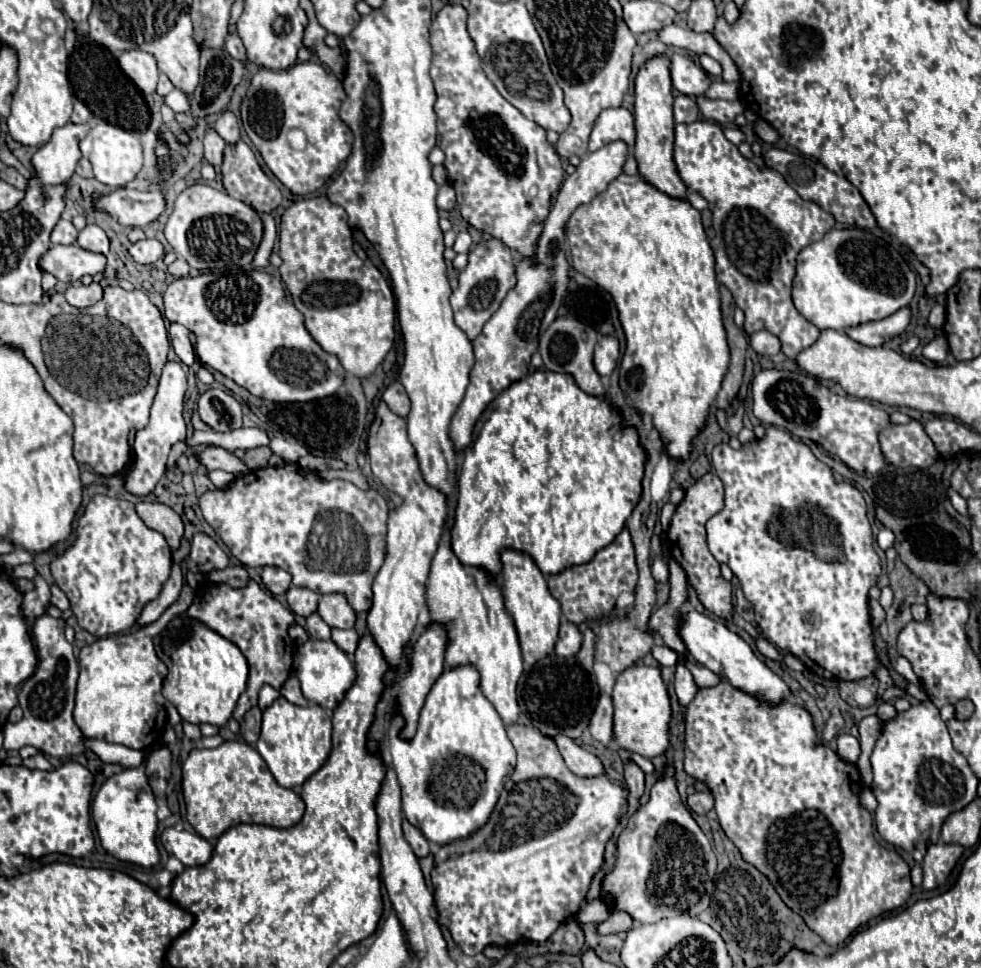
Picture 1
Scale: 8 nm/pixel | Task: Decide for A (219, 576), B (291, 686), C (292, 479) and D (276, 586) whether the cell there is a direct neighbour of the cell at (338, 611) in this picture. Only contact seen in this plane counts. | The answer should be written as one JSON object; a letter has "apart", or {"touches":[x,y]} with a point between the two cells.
{"A":"apart","B":"apart","C":{"touches":[344,597]},"D":"apart"}

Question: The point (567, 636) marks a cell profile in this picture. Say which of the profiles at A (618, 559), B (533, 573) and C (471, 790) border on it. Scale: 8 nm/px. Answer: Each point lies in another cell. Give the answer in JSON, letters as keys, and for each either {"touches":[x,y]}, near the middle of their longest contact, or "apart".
{"A":{"touches":[571,622]},"B":{"touches":[557,634]},"C":"apart"}

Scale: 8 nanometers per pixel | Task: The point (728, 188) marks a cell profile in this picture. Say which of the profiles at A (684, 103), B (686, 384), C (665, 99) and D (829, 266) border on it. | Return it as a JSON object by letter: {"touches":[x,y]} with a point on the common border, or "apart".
{"A":{"touches":[688,122]},"B":{"touches":[714,262]},"C":{"touches":[674,158]},"D":{"touches":[795,275]}}

